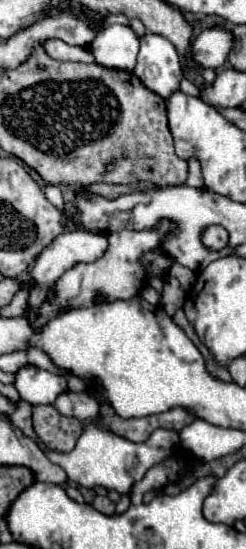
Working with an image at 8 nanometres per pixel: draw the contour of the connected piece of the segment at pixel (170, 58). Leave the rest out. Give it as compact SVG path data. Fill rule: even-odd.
M144 34L140 38L134 74L146 88L152 88L152 92L164 96L164 100L180 88L180 80L184 78L174 44L160 34Z

